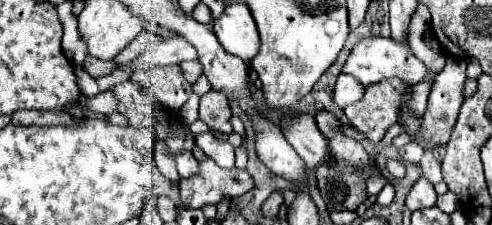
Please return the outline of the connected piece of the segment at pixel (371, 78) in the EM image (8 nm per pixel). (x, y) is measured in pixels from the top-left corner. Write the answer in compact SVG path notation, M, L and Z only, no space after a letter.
M381 34L361 38L353 46L353 50L351 50L345 66L341 68L341 72L355 76L361 86L371 86L371 84L377 84L377 82L381 82L385 78L391 78L391 76L397 76L397 78L401 78L405 82L411 82L411 84L417 84L425 76L429 76L429 70L413 56L413 52L409 50L409 46L405 42L397 42L397 40L385 38Z

